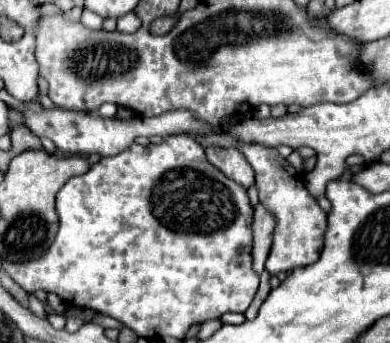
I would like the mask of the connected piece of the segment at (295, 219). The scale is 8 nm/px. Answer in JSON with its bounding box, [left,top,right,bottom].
[196,136,326,276]

